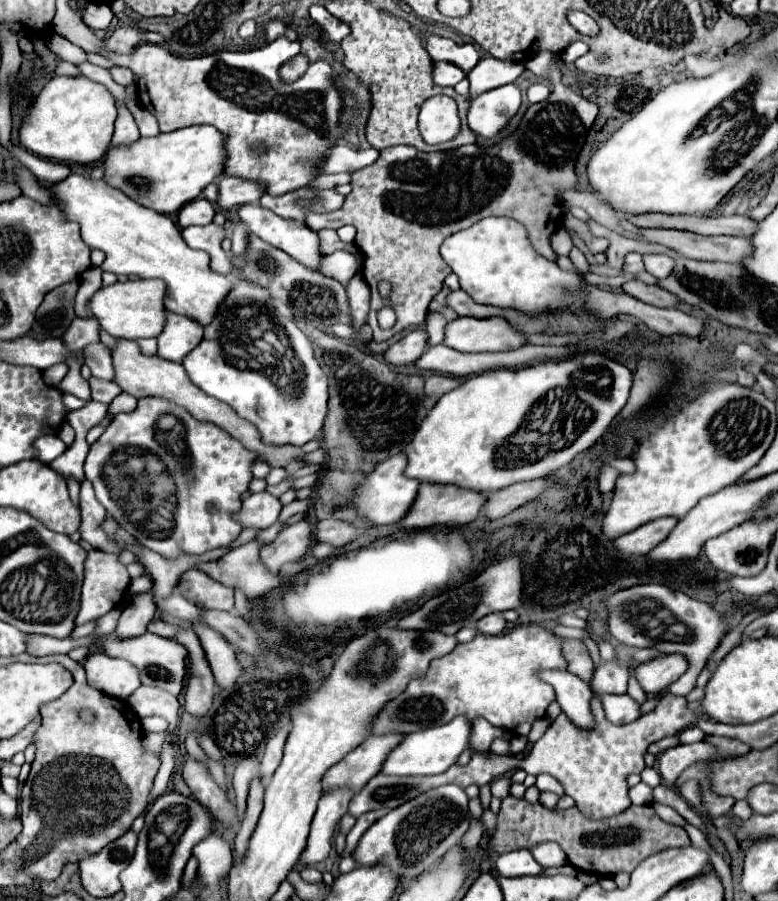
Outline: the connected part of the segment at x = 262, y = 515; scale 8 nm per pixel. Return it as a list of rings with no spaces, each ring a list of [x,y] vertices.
[[[267,491],[251,493],[247,499],[243,499],[243,505],[237,513],[233,513],[233,519],[243,529],[267,529],[271,527],[281,511],[281,503],[277,497],[269,495]]]

